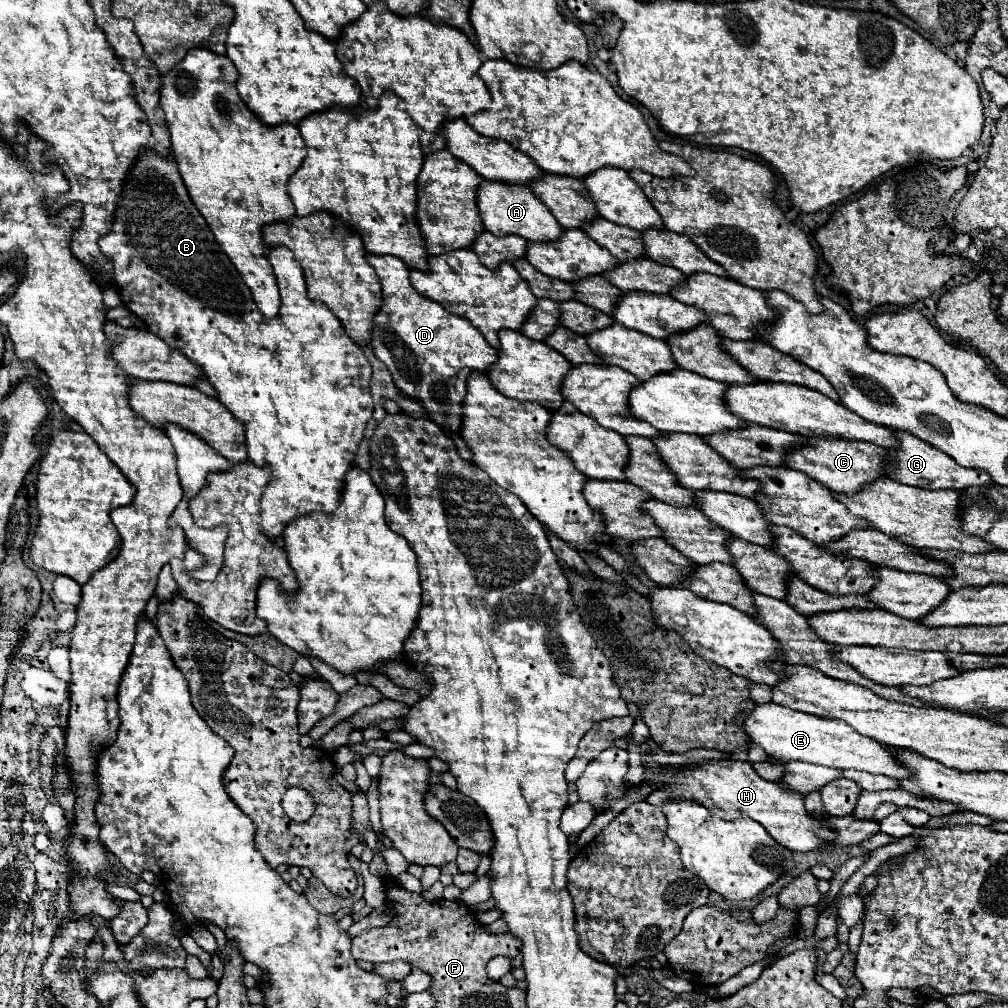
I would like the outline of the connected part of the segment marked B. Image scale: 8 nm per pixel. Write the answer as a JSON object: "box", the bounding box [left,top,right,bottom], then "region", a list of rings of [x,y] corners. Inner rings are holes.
{"box":[100,151,374,541],"region":[[[144,151],[140,155],[140,159],[136,161],[136,165],[132,167],[128,181],[122,189],[122,197],[120,197],[120,205],[116,209],[116,221],[112,225],[112,231],[108,235],[104,235],[104,239],[100,237],[100,249],[104,251],[104,255],[112,257],[114,261],[114,287],[124,303],[124,307],[130,309],[130,313],[134,313],[138,319],[142,319],[148,329],[152,333],[156,333],[160,339],[164,339],[168,345],[184,351],[184,355],[188,359],[194,359],[196,363],[200,363],[204,377],[214,385],[218,399],[224,403],[224,407],[246,425],[246,447],[248,447],[248,457],[254,465],[260,467],[270,467],[272,477],[270,477],[270,485],[262,495],[262,511],[260,511],[260,529],[264,531],[264,535],[268,535],[268,539],[272,537],[274,541],[284,533],[284,527],[298,515],[306,515],[312,511],[322,511],[322,513],[332,513],[338,507],[340,501],[340,491],[344,489],[344,479],[346,473],[354,467],[354,459],[358,453],[358,445],[364,437],[364,429],[366,423],[372,419],[374,413],[374,403],[370,397],[370,377],[372,377],[372,367],[370,361],[366,359],[364,351],[360,351],[360,347],[344,333],[344,327],[340,325],[338,317],[324,305],[324,303],[316,303],[310,301],[306,295],[306,281],[304,275],[300,271],[300,265],[296,263],[296,259],[292,259],[292,251],[284,249],[284,247],[272,247],[268,253],[268,261],[274,267],[274,275],[278,281],[278,289],[282,295],[282,309],[278,311],[276,317],[266,319],[262,317],[262,313],[258,311],[250,289],[244,285],[242,277],[238,275],[236,267],[232,265],[232,261],[220,251],[220,245],[216,243],[210,227],[206,225],[204,217],[198,213],[198,209],[194,207],[182,177],[178,173],[176,163],[170,157],[160,157],[156,151]]]}

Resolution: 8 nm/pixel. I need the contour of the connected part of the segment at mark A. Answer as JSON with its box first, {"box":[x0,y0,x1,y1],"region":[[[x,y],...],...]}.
{"box":[478,179,564,243],"region":[[[484,179],[478,189],[478,207],[480,207],[480,217],[484,221],[484,227],[496,237],[518,235],[532,243],[548,243],[560,239],[564,231],[560,223],[554,219],[554,215],[548,211],[548,207],[540,203],[540,199],[530,191],[530,187],[500,185]]]}

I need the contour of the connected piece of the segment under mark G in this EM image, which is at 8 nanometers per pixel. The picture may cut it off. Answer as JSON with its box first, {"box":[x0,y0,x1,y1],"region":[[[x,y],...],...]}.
{"box":[888,431,992,489],"region":[[[896,431],[898,439],[900,439],[900,451],[890,451],[896,461],[892,463],[892,471],[888,471],[888,477],[904,483],[904,485],[912,485],[912,487],[922,487],[922,489],[966,489],[966,487],[972,487],[972,485],[978,485],[978,487],[990,487],[992,485],[992,479],[986,471],[980,471],[980,469],[964,469],[960,467],[950,455],[944,455],[942,451],[934,449],[932,445],[928,445],[926,441],[918,439],[916,435],[910,435],[906,431]]]}

